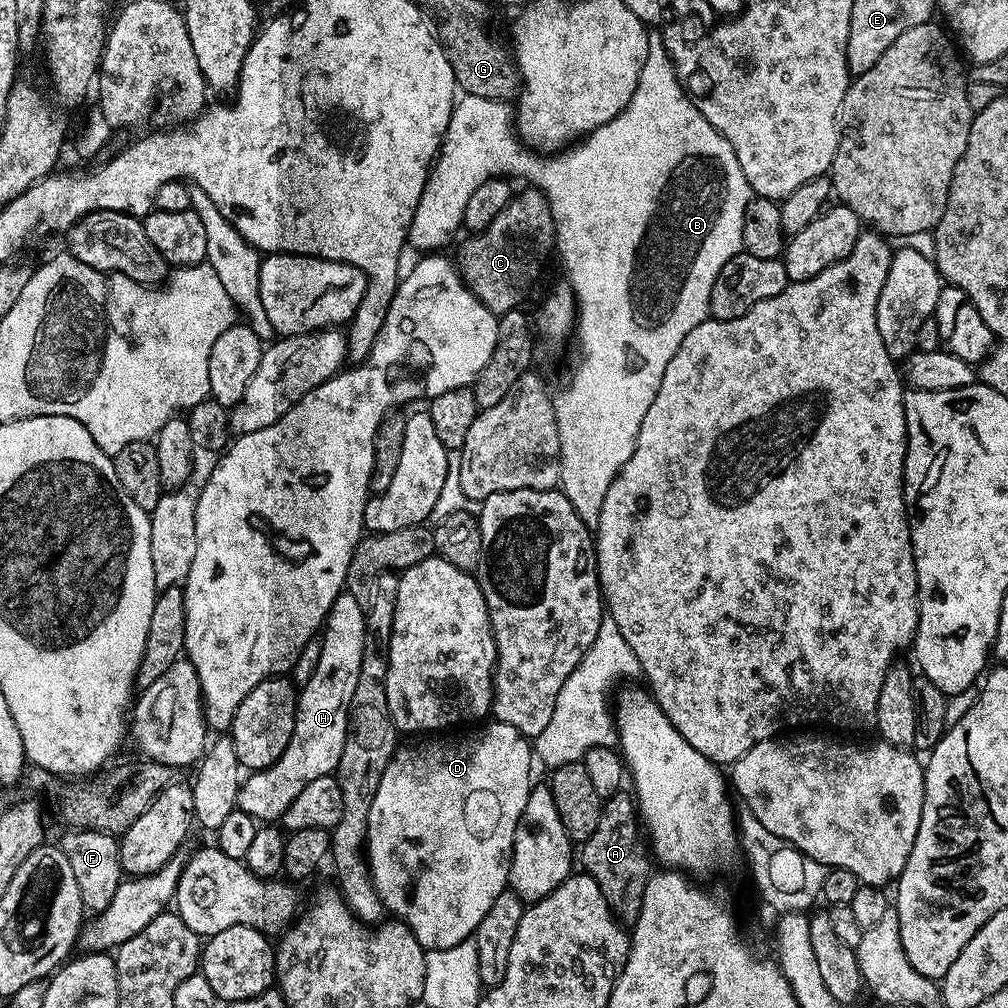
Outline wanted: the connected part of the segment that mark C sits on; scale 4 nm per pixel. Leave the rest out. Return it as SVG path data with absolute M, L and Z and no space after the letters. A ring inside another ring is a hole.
M528 186L525 192L517 191L508 205L481 232L469 235L469 240L460 244L460 249L454 255L454 263L460 269L460 277L490 311L497 314L509 312L523 305L524 295L532 288L532 283L540 276L540 260L553 251L556 243L556 223L552 220L552 211L543 191L536 186Z

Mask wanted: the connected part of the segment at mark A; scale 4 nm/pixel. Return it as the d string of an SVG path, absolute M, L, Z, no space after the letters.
M621 790L603 801L598 818L598 830L583 841L578 852L578 864L594 882L598 882L598 890L612 907L612 915L625 925L635 925L638 914L642 910L642 898L646 894L646 886L650 869L650 848L642 835L642 824L638 819L635 799Z

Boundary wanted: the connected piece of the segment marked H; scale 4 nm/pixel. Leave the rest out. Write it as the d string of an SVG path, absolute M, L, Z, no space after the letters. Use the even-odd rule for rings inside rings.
M343 591L340 597L334 602L334 606L328 611L328 618L324 622L322 629L322 654L318 658L318 670L314 670L314 674L310 678L310 682L302 685L298 692L296 701L296 721L294 722L294 734L290 738L290 746L286 746L286 750L282 754L282 758L278 762L274 762L274 766L264 769L263 772L253 772L243 777L240 786L240 803L238 807L246 814L250 814L258 822L276 822L283 817L284 811L290 806L290 802L294 802L294 798L298 798L298 794L302 794L302 790L306 786L310 786L310 782L314 782L314 778L322 778L335 773L338 762L342 758L342 746L346 742L346 730L348 729L348 707L350 706L350 698L354 698L354 686L358 686L358 674L362 670L362 642L366 638L366 622L364 621L366 609L358 606L358 601L351 596L348 591Z

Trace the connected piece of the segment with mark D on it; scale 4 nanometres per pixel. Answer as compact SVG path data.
M499 722L485 723L480 736L452 736L456 734L432 734L420 738L417 744L397 747L392 761L386 766L382 778L378 782L378 790L374 794L374 802L370 802L370 818L368 819L368 838L366 841L366 859L368 873L372 876L372 885L384 903L385 909L400 923L405 924L414 934L416 941L425 950L458 946L458 942L469 939L476 928L486 918L486 910L494 906L494 898L508 888L508 871L512 861L512 847L516 837L516 827L520 825L522 810L526 810L526 798L534 787L532 780L532 760L534 764L534 748L529 737L524 736L514 726L506 726Z

